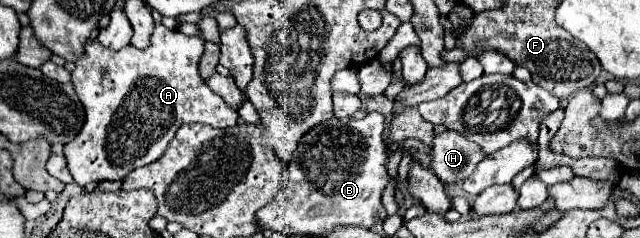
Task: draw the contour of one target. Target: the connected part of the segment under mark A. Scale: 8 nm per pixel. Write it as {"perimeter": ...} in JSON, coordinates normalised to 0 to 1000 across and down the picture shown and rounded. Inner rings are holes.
{"perimeter":[[[242,101],[236,193],[230,210],[214,210],[205,185],[189,210],[170,210],[155,168],[136,185],[136,227],[117,261],[117,294],[111,311],[117,387],[133,445],[133,521],[120,580],[111,605],[102,605],[105,697],[123,782],[136,782],[152,756],[192,756],[205,714],[242,681],[255,655],[258,622],[286,521],[311,513],[333,538],[358,538],[370,521],[373,479],[311,328],[314,235],[314,160],[289,151],[280,126],[261,126],[252,101]]]}

